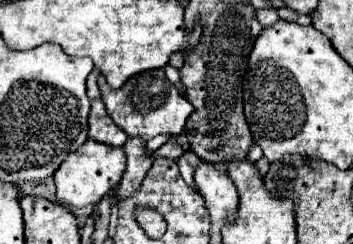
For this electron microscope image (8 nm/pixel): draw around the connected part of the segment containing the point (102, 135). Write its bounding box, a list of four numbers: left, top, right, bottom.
[88,69,126,147]

